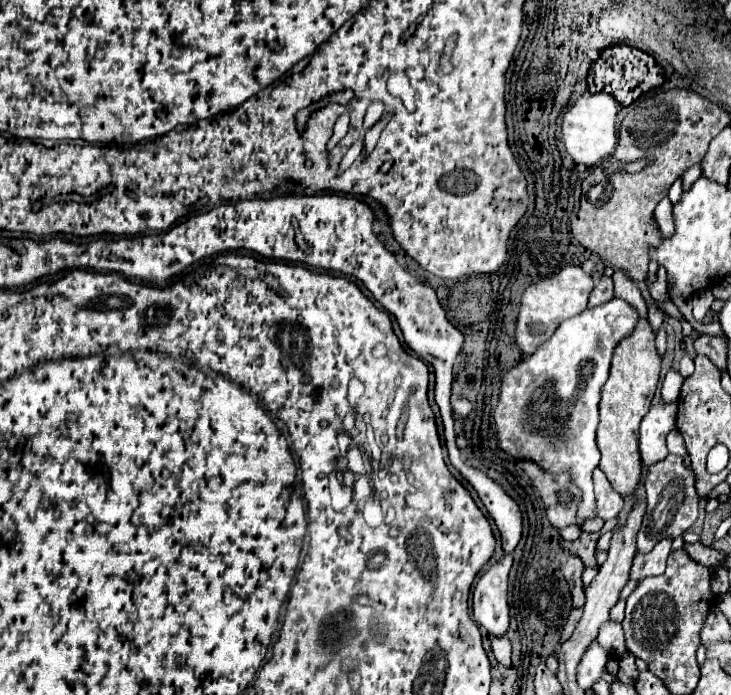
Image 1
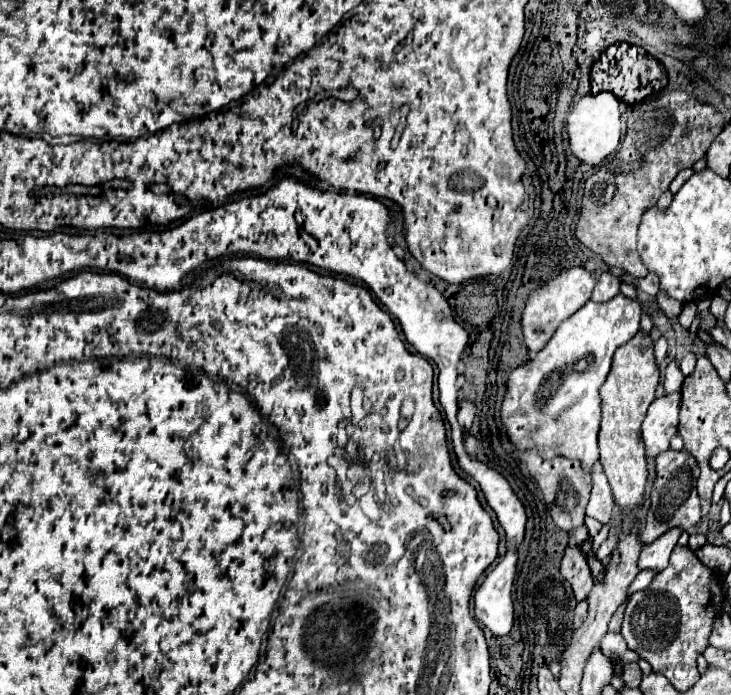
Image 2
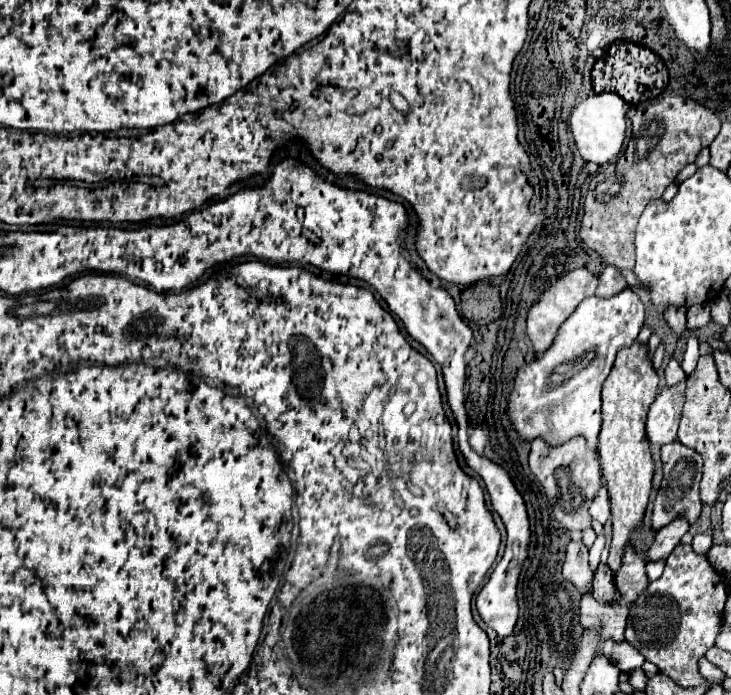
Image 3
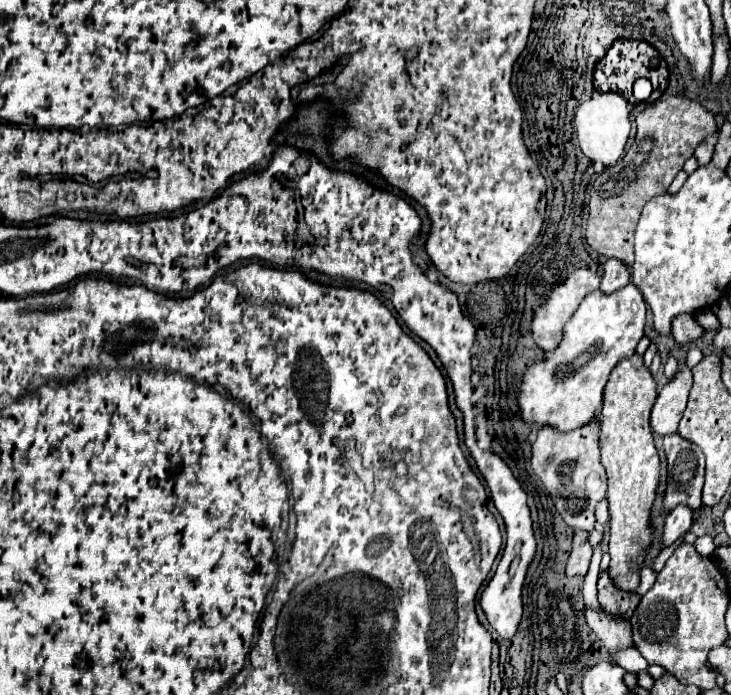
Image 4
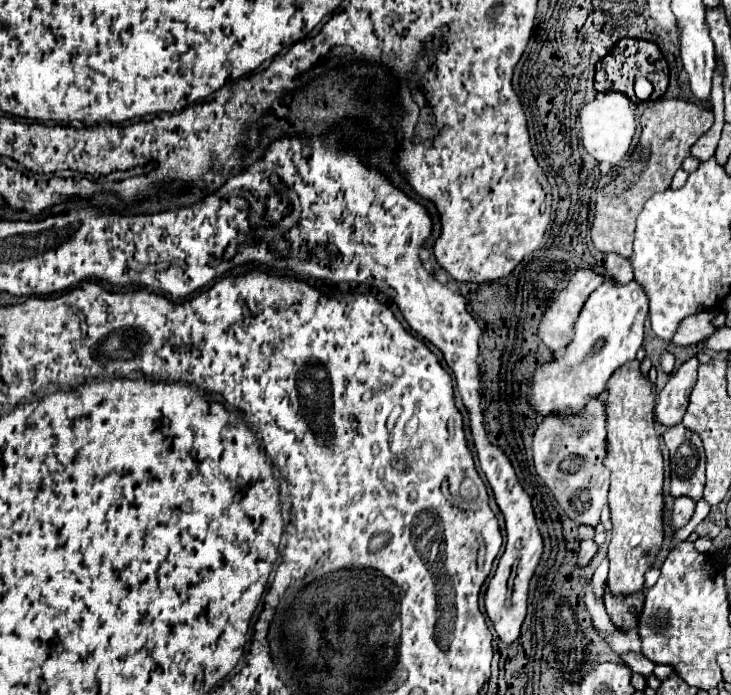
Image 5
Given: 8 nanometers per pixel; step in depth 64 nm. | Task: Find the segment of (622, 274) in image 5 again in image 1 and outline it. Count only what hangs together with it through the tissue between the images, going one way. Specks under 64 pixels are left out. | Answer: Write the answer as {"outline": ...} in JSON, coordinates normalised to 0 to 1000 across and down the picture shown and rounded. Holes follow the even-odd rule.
{"outline":[[[824,397],[824,403],[813,412],[813,417],[807,423],[804,440],[818,440],[818,437],[826,437],[837,429],[840,429],[840,406],[834,397]]]}

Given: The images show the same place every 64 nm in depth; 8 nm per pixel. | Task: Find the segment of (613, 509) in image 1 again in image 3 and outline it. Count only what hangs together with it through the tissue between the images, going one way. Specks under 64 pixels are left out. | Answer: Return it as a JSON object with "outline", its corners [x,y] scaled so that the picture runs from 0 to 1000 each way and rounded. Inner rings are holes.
{"outline":[[[829,699],[821,702],[818,717],[810,722],[807,740],[813,748],[818,748],[821,754],[829,754],[829,748],[834,745],[834,725],[832,725],[832,711],[829,711]]]}

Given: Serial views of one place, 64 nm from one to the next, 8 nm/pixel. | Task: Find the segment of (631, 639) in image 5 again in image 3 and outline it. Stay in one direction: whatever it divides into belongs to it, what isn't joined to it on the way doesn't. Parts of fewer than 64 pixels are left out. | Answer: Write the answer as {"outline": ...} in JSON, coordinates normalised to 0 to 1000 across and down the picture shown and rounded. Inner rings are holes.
{"outline":[[[799,856],[793,866],[793,898],[799,904],[818,904],[824,924],[854,924],[859,872],[834,872],[817,866],[810,856]]]}

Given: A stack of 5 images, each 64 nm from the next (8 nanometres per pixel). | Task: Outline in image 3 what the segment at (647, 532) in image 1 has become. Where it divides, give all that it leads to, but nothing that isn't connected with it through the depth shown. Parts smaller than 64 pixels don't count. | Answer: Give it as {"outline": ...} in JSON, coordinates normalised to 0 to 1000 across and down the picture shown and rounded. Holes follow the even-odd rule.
{"outline":[[[927,633],[908,639],[906,642],[906,665],[908,665],[908,691],[906,702],[900,705],[900,714],[895,719],[895,742],[892,742],[892,757],[895,763],[903,763],[903,757],[914,754],[919,742],[936,740],[941,751],[947,754],[958,742],[958,691],[960,691],[960,656],[949,650],[947,645],[938,645]]]}

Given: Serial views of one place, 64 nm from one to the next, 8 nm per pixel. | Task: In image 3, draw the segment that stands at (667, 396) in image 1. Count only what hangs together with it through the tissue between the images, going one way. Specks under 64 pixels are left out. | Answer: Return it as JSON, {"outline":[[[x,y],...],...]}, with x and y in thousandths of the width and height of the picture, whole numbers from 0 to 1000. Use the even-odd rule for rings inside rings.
{"outline":[[[919,515],[919,518],[914,521],[914,527],[911,527],[911,553],[914,553],[914,555],[927,553],[933,544],[938,544],[938,538],[936,538],[936,532],[930,529],[930,524]]]}

